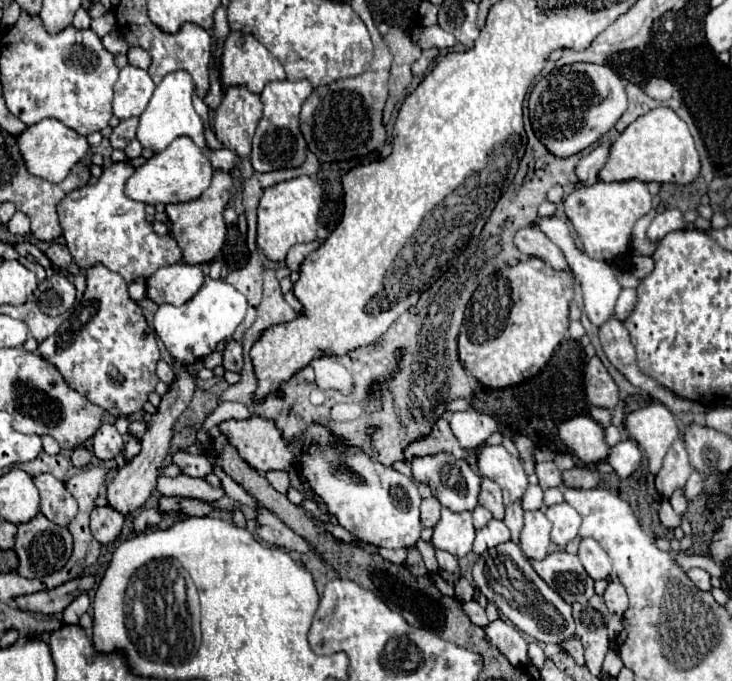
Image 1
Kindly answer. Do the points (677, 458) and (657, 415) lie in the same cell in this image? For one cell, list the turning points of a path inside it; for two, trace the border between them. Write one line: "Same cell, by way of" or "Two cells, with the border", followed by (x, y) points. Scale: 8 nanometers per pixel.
Two cells, with the border (655, 474), (660, 471), (664, 457), (672, 443), (679, 438)

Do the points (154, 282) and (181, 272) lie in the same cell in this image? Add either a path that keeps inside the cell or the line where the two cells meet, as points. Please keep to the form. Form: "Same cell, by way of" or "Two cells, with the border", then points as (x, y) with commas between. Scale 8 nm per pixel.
Same cell, by way of (168, 277)

